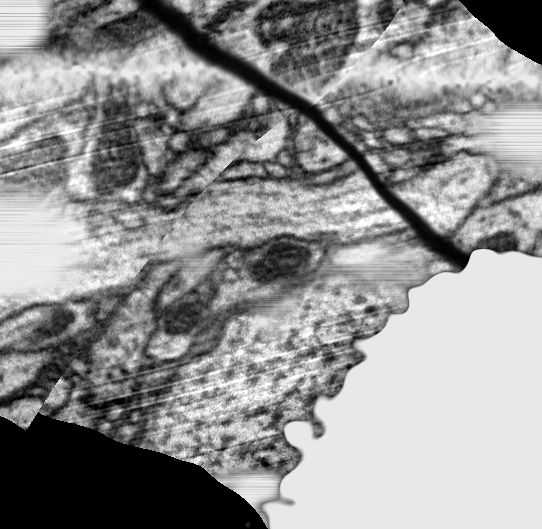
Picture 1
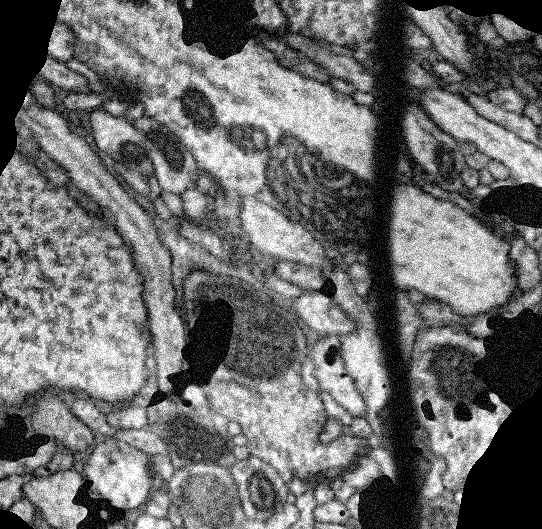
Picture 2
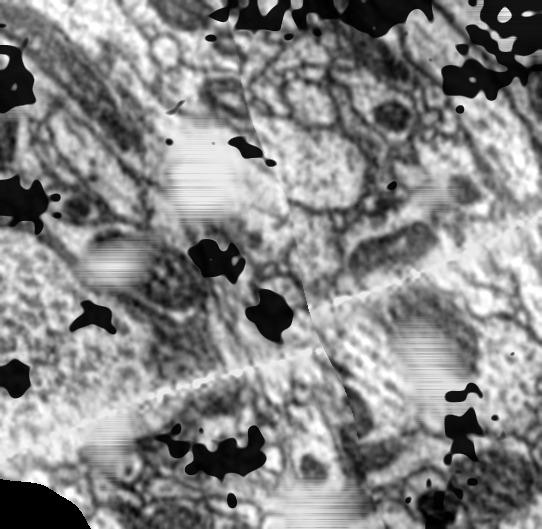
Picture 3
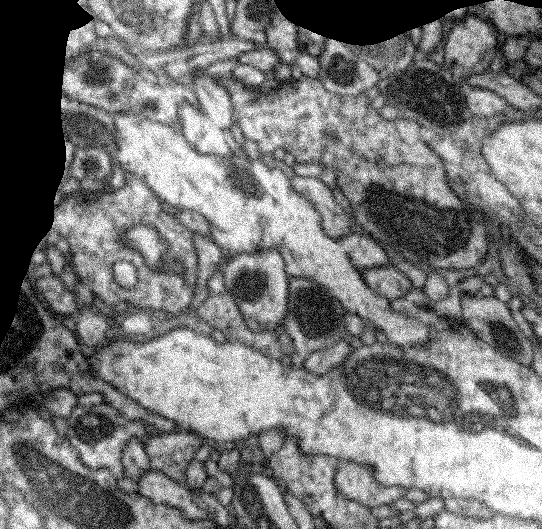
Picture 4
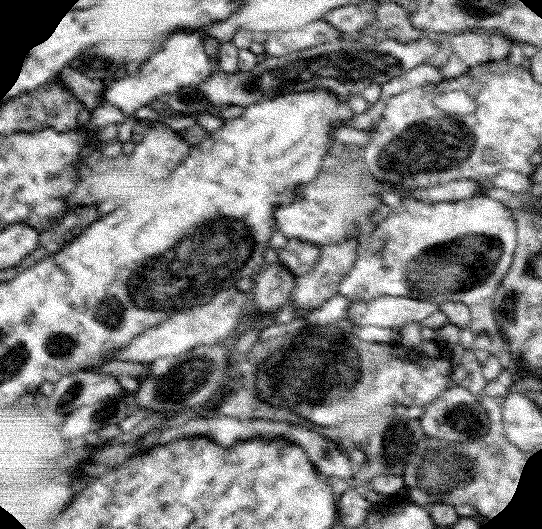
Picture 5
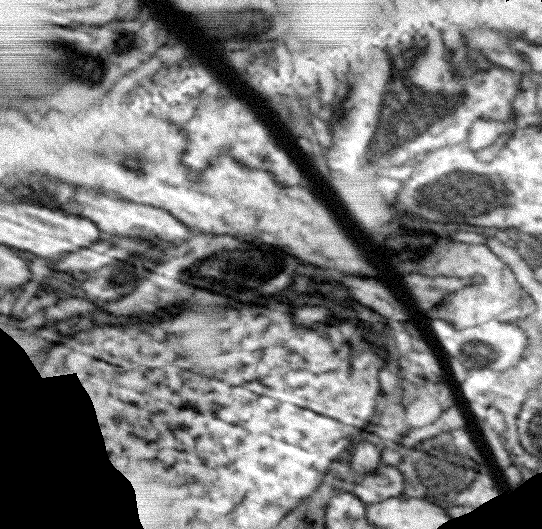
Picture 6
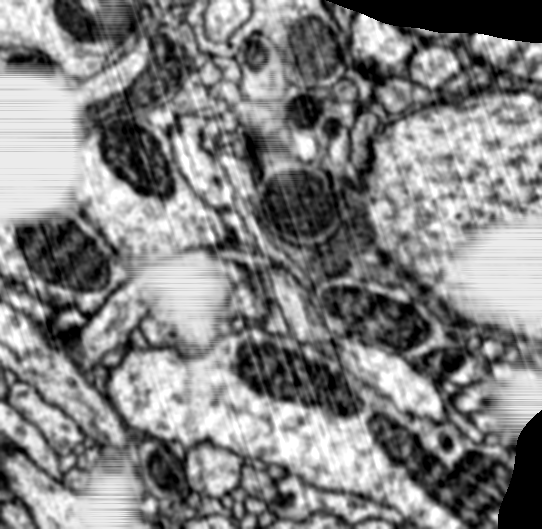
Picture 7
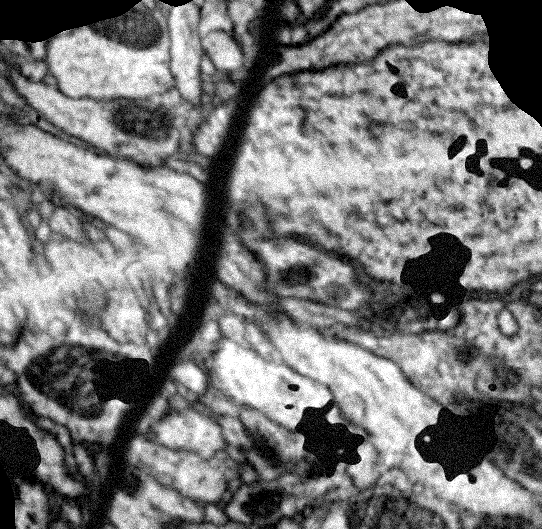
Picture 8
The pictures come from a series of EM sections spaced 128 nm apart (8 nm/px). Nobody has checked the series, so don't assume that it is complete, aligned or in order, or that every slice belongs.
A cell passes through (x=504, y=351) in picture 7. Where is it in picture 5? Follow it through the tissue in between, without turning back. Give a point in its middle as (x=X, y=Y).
(x=99, y=437)

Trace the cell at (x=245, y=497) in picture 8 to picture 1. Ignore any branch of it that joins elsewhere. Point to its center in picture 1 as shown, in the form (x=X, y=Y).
(x=109, y=164)

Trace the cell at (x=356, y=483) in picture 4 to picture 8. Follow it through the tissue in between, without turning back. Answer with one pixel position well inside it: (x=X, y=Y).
(x=188, y=431)

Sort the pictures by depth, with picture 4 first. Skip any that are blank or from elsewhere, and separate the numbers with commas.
4, 2, 5, 7, 3, 6, 1, 8

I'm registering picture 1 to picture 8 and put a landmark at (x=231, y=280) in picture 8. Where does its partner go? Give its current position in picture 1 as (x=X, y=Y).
(x=308, y=200)

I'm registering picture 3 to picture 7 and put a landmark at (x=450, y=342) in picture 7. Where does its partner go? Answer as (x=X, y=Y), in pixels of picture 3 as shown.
(x=58, y=228)

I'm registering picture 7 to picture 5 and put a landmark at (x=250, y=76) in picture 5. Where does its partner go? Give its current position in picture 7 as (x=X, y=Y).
(x=106, y=442)

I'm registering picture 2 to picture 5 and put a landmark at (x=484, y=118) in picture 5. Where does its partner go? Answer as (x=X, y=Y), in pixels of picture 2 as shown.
(x=497, y=418)

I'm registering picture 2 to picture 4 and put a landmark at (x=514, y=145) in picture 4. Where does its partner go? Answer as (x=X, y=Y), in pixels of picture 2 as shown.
(x=108, y=357)

